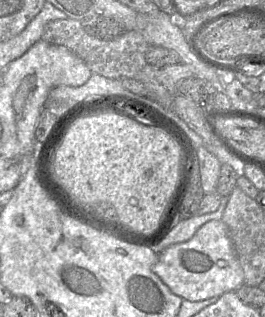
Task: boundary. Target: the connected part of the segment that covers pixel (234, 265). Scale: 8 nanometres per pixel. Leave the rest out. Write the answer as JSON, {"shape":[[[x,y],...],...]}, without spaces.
{"shape":[[[222,220],[203,224],[186,242],[170,245],[158,255],[153,272],[172,293],[188,301],[202,301],[235,291],[244,284],[244,273]]]}

